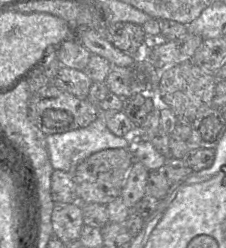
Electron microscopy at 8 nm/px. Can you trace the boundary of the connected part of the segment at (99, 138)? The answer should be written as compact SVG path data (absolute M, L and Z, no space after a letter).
M99 111L99 116L87 127L76 130L46 135L47 149L54 170L73 172L76 165L95 152L111 148L133 148L135 144L133 137L118 137L114 135L106 126L104 115Z

